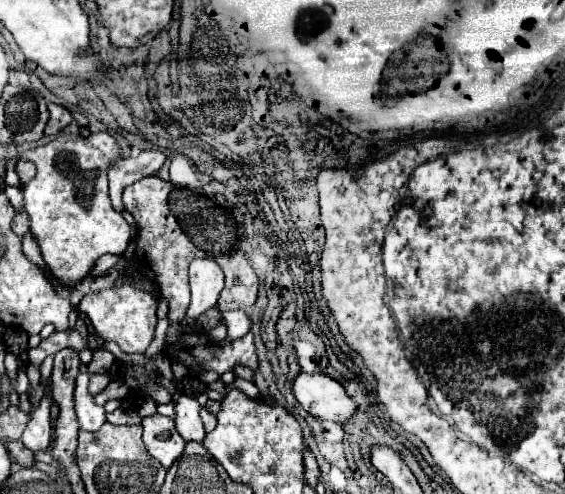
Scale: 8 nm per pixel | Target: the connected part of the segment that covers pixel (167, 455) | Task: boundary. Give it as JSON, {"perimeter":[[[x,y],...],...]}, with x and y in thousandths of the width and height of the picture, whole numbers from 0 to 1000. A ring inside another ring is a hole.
{"perimeter":[[[265,840],[251,848],[255,864],[255,901],[262,917],[280,929],[290,949],[301,949],[301,941],[322,921],[329,893],[315,881],[308,852],[301,844],[287,840]]]}

